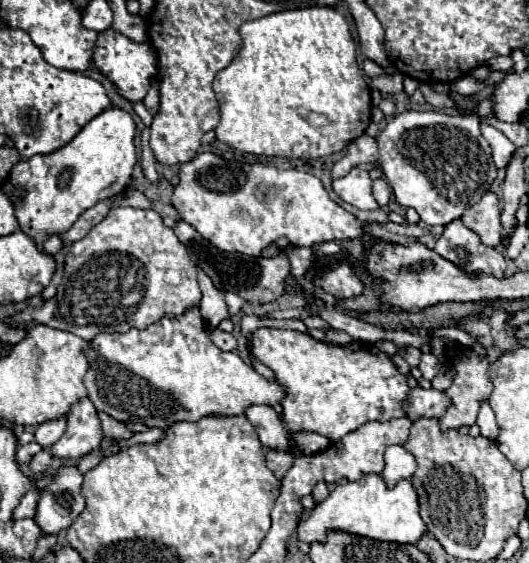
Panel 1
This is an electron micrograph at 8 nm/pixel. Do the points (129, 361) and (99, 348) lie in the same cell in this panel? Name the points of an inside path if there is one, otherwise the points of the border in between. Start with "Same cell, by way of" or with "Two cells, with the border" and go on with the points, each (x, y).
Same cell, by way of (114, 349)

